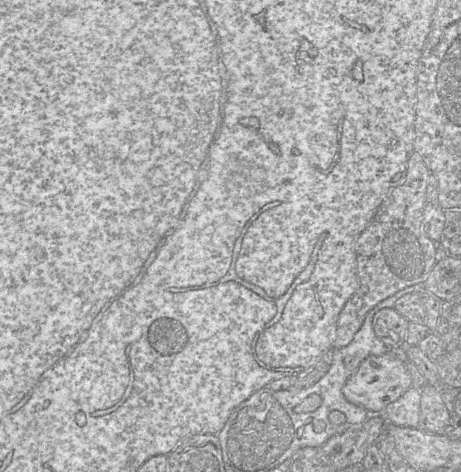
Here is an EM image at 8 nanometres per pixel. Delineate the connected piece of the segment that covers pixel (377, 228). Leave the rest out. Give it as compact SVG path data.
M413 152L407 163L404 180L385 196L356 240L358 285L338 317L335 349L351 343L367 313L375 305L408 286L423 283L436 264L437 243L428 238L422 230L429 177L430 171L423 160Z

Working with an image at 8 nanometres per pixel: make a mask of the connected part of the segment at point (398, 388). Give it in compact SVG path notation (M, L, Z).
M390 355L369 356L347 380L342 393L347 401L364 408L369 413L381 413L390 403L402 396L410 387L412 379L404 363Z

